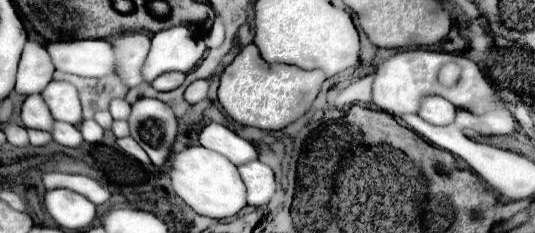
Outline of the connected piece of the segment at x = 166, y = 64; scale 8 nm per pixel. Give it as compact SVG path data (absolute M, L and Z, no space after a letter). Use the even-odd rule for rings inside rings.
M174 26L160 30L152 36L152 48L142 68L142 78L152 82L156 76L166 70L156 68L186 68L180 72L190 72L202 58L206 44L202 38L196 38L188 26Z

